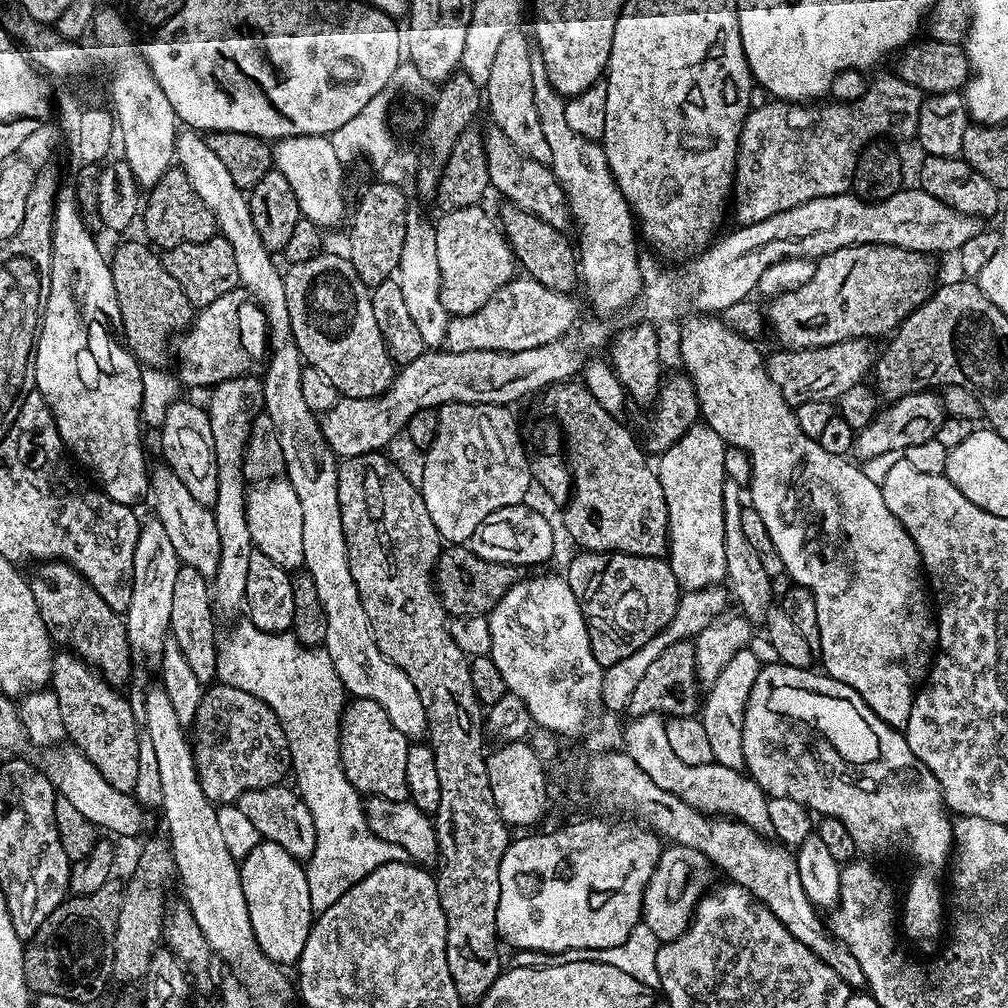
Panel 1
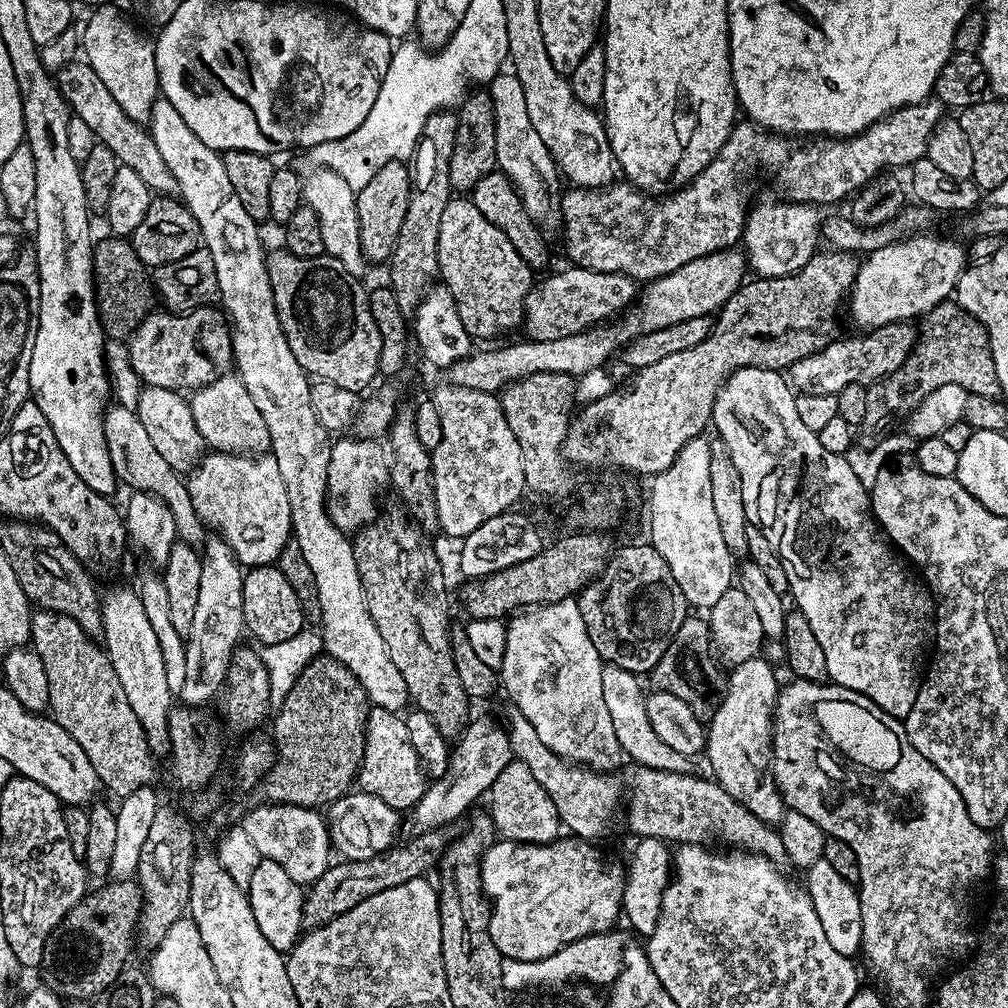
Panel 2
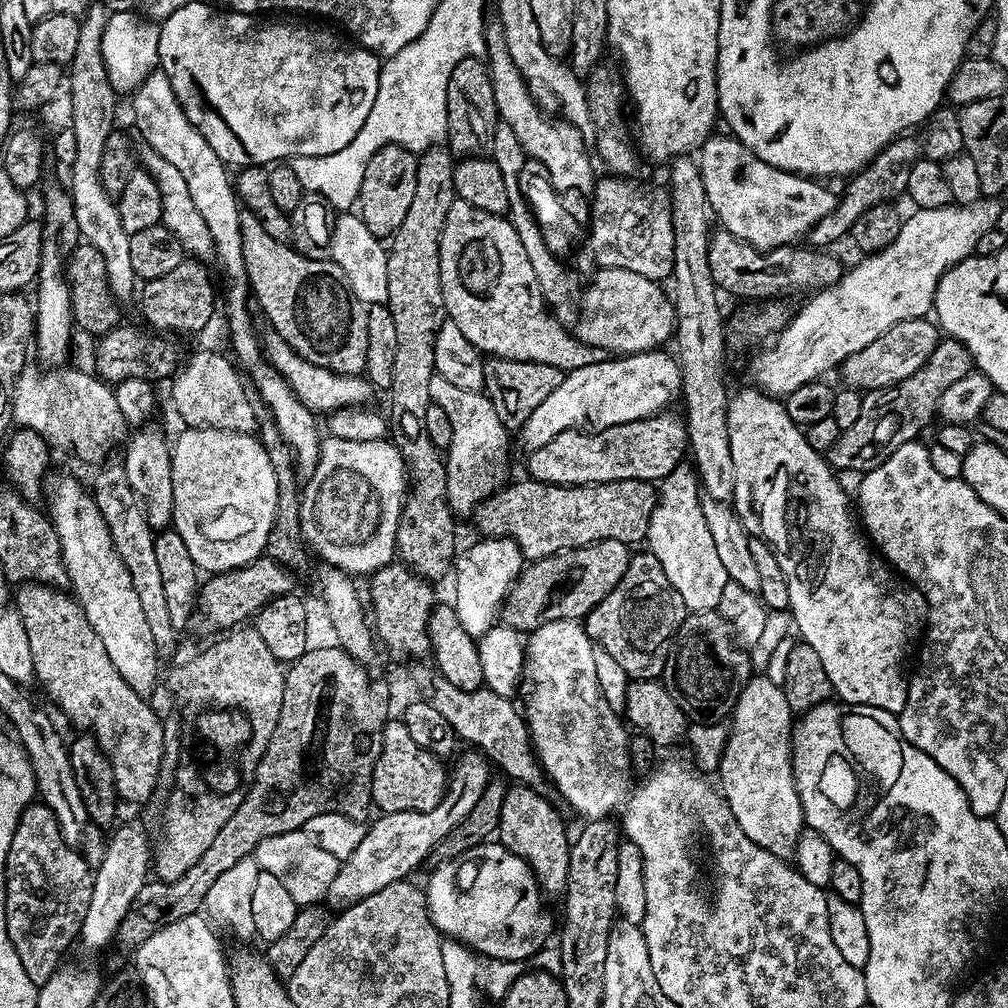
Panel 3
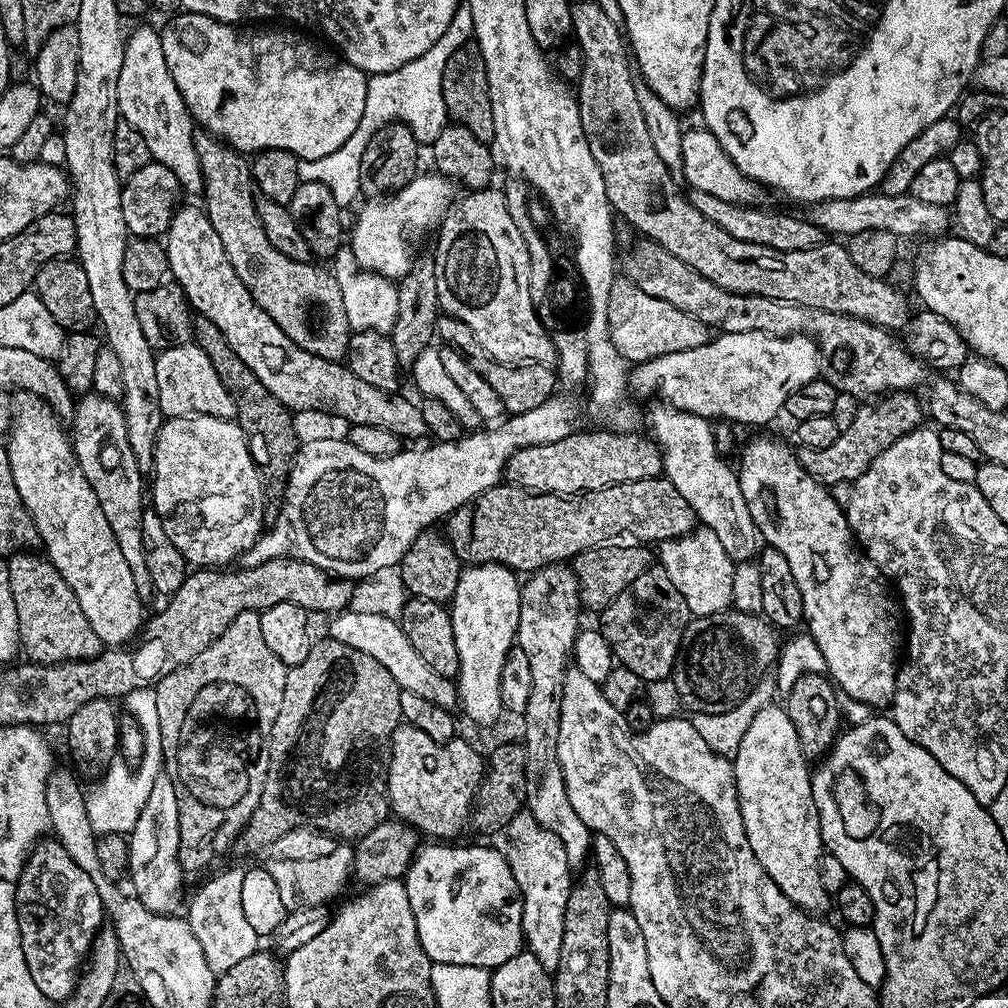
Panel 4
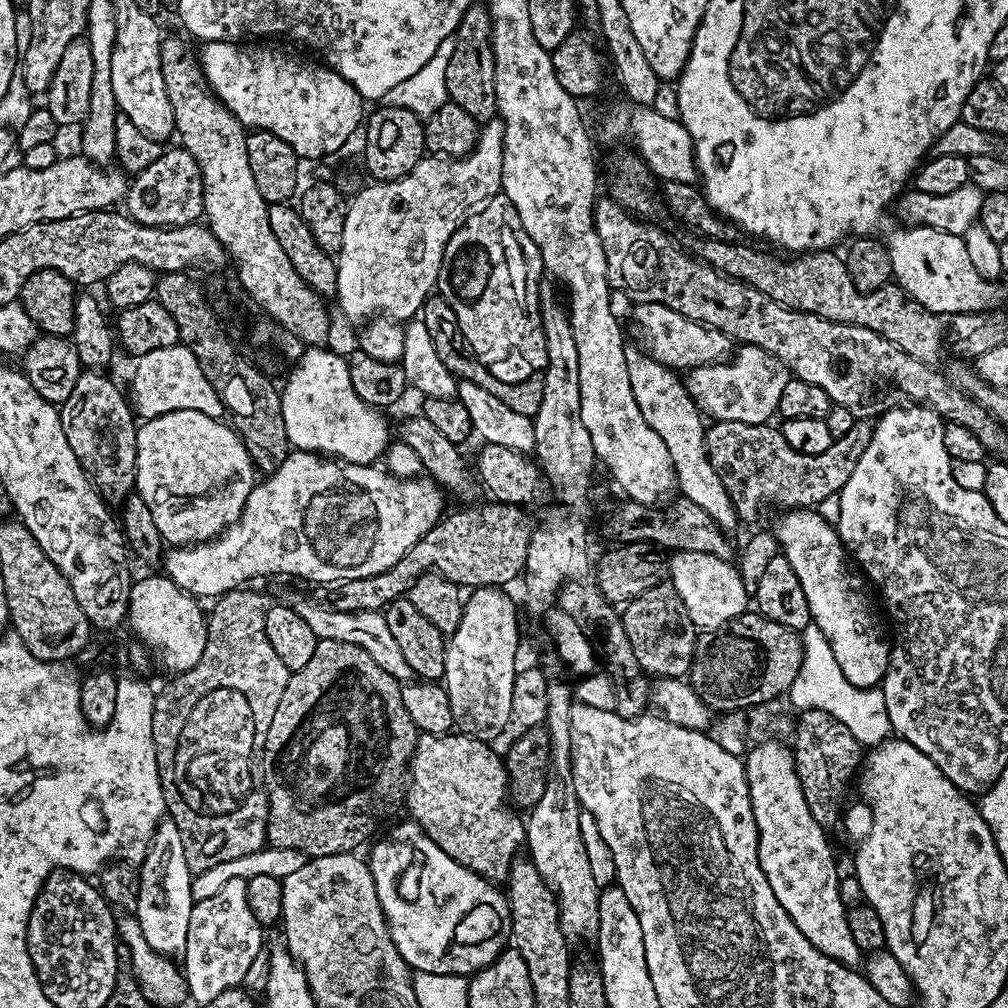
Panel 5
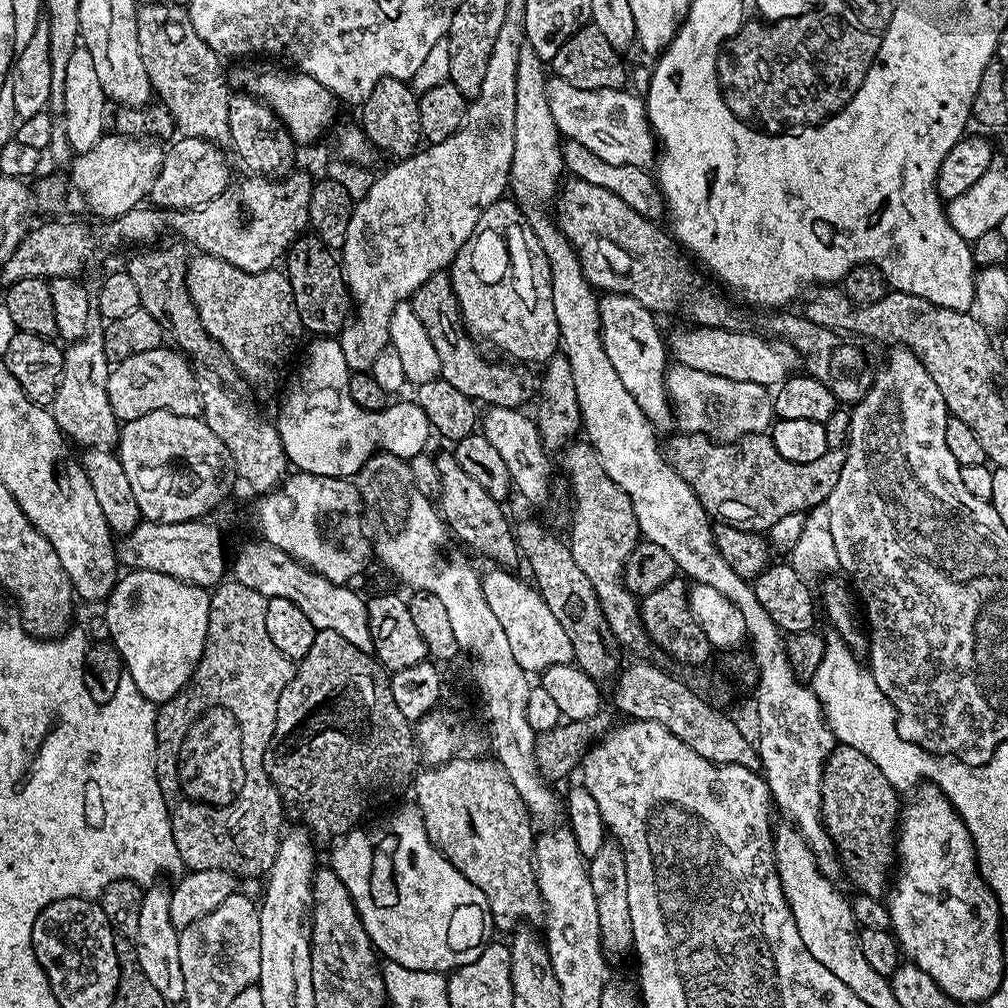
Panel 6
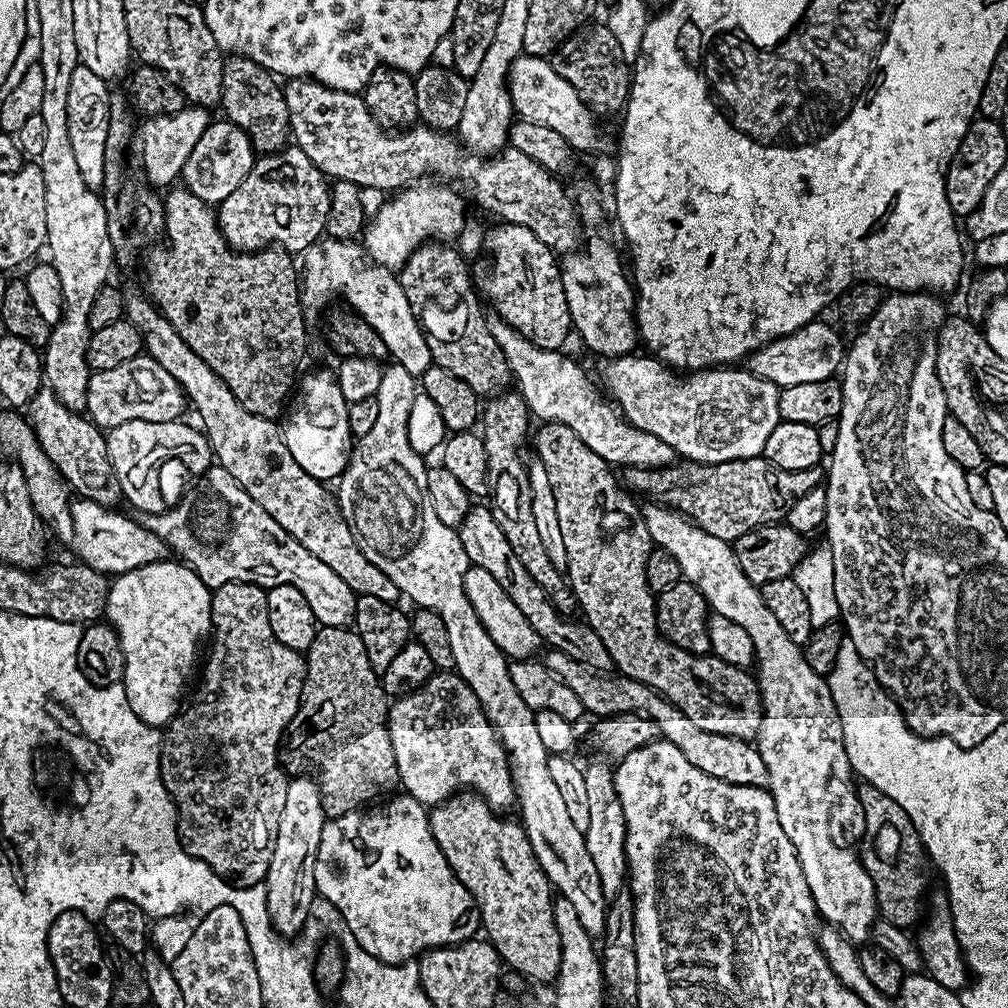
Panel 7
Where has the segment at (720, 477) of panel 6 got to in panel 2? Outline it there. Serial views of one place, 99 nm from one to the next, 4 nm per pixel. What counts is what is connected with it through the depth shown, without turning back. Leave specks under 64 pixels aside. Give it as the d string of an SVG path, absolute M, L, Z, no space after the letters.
M945 302L925 312L922 323L918 328L916 344L904 365L894 370L894 374L867 385L866 418L862 418L858 425L858 444L863 448L875 447L880 439L893 431L892 424L899 420L901 423L916 409L918 402L922 402L926 394L938 390L938 386L953 384L962 386L970 394L1000 396L990 338L982 322L978 322L968 312L963 312L959 304Z

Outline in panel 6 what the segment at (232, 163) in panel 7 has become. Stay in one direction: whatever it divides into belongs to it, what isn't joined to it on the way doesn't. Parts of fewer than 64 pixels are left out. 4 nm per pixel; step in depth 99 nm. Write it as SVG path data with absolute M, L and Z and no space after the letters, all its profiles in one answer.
M181 135L180 141L171 149L164 153L164 161L158 170L158 178L154 178L154 186L150 193L150 200L155 207L170 208L173 210L183 210L186 208L201 208L206 206L206 202L214 202L226 190L233 179L232 172L228 169L228 160L224 157L224 152L219 143L193 136Z

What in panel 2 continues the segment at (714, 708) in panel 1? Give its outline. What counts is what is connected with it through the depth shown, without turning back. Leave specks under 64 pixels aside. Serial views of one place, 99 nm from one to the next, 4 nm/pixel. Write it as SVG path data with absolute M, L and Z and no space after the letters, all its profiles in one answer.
M755 656L746 662L735 665L727 673L728 685L724 691L722 702L716 705L714 718L706 724L706 757L708 764L712 767L711 775L716 783L721 784L754 818L760 818L762 822L771 826L779 825L780 819L784 817L786 805L782 794L778 790L776 781L772 779L770 771L772 766L772 712L776 708L776 672L769 661Z

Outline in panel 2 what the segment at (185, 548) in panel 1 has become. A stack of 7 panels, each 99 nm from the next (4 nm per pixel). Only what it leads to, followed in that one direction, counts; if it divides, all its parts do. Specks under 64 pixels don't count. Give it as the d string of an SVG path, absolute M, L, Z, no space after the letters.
M109 407L104 417L104 437L108 443L108 453L112 463L117 466L122 465L123 468L124 460L128 480L133 484L131 487L141 492L151 492L163 504L170 506L170 514L174 514L177 537L185 544L199 545L205 539L206 525L198 518L194 502L190 502L187 483L182 479L181 473L175 472L170 462L166 462L166 458L162 458L162 454L158 454L158 450L150 443L146 426L142 426L135 411L131 407Z

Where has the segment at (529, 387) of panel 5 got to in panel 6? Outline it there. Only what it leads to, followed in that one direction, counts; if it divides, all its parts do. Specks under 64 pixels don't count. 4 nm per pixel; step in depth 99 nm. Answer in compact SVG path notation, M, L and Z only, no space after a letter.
M447 271L430 276L413 294L410 303L414 314L418 314L418 322L426 326L430 342L434 342L434 350L438 353L440 363L439 379L450 382L450 386L462 390L462 394L484 406L520 408L523 405L524 384L520 381L519 374L511 372L504 364L491 364L486 357L480 356L476 349L477 341L462 327L458 298L454 294L452 278Z

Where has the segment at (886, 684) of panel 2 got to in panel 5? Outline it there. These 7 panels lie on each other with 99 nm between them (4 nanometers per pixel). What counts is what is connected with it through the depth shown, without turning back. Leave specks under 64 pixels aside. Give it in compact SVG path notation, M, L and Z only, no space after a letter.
M788 510L783 514L785 516L774 525L776 541L780 543L782 554L790 566L794 566L798 582L802 582L812 623L826 634L830 650L834 650L834 658L848 682L854 682L854 686L859 688L877 687L888 669L890 644L887 639L880 640L880 624L876 621L876 608L872 605L873 593L865 577L848 573L840 536L816 510Z

